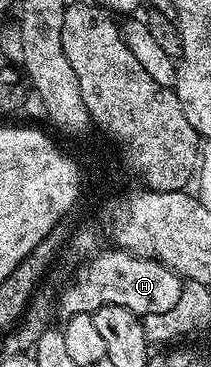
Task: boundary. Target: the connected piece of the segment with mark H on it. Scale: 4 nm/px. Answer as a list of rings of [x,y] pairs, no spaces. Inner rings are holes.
[[[118,248],[100,249],[96,256],[91,257],[82,266],[74,271],[75,283],[63,290],[57,298],[57,310],[64,319],[72,318],[78,314],[92,315],[95,311],[100,310],[102,306],[124,306],[129,308],[129,312],[140,316],[145,314],[156,314],[157,312],[169,312],[169,308],[173,308],[173,304],[177,304],[177,300],[181,300],[181,292],[183,291],[184,279],[178,274],[170,270],[151,258],[139,258],[135,254],[131,254],[127,250]]]

